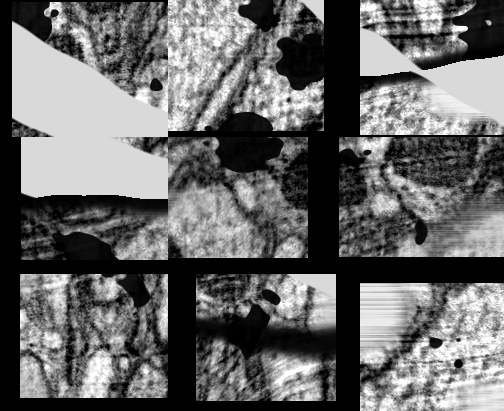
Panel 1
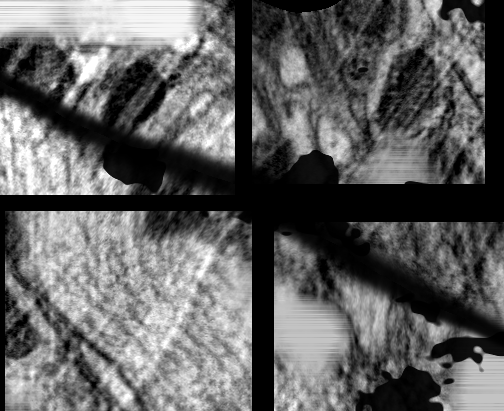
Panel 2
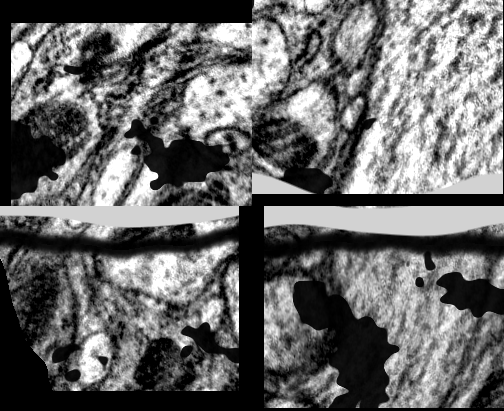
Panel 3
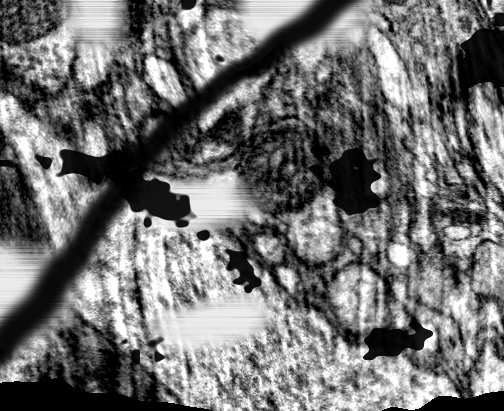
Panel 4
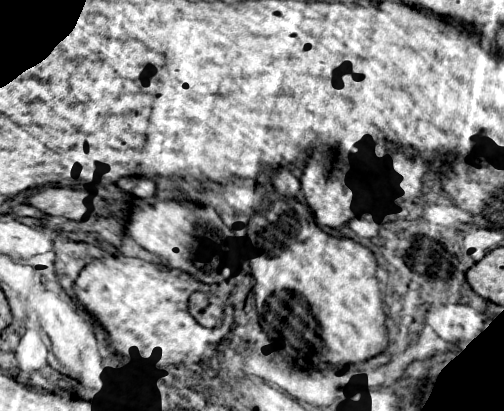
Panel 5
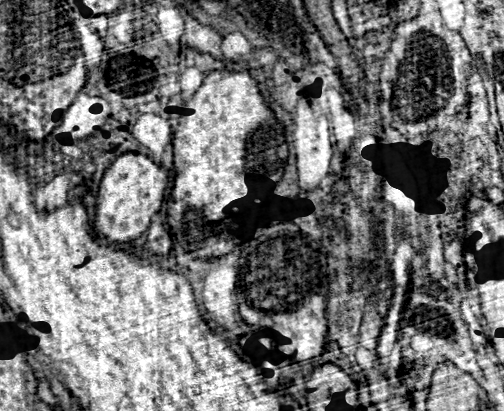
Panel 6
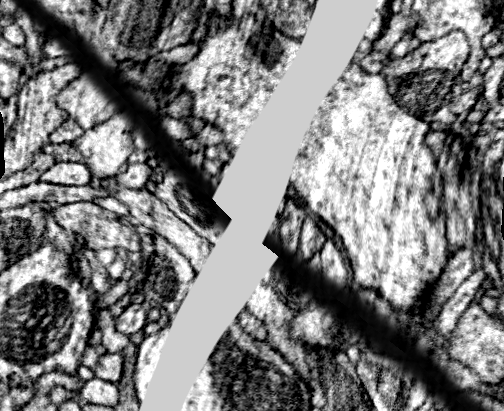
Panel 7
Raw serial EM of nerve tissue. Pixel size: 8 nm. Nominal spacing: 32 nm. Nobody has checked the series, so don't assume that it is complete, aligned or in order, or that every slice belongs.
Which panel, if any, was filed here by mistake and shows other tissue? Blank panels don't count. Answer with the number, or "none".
7

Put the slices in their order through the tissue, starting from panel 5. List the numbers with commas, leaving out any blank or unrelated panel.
5, 3, 2, 1, 4, 6

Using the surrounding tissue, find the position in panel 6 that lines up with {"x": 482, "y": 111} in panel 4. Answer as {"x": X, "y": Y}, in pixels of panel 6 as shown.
{"x": 484, "y": 204}

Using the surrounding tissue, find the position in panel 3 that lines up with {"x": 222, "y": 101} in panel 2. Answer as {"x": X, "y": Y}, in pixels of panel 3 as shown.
{"x": 125, "y": 281}

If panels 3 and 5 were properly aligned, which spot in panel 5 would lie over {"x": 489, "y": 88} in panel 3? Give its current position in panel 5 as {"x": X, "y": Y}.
{"x": 78, "y": 60}

